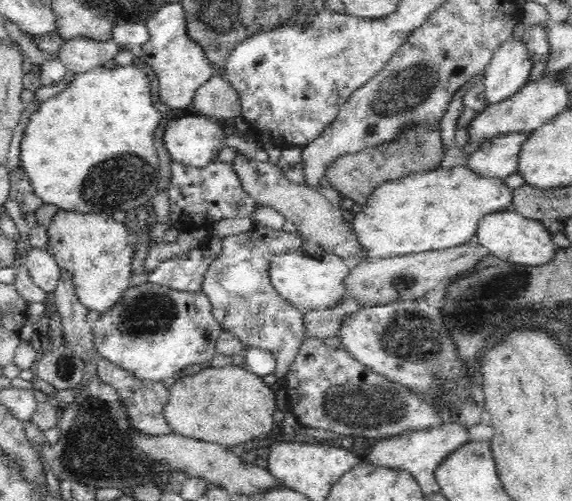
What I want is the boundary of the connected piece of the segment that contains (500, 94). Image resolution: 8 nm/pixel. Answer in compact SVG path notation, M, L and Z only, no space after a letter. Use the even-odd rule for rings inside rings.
M511 37L495 51L485 69L485 97L488 104L500 103L515 95L529 81L536 55L521 37Z

